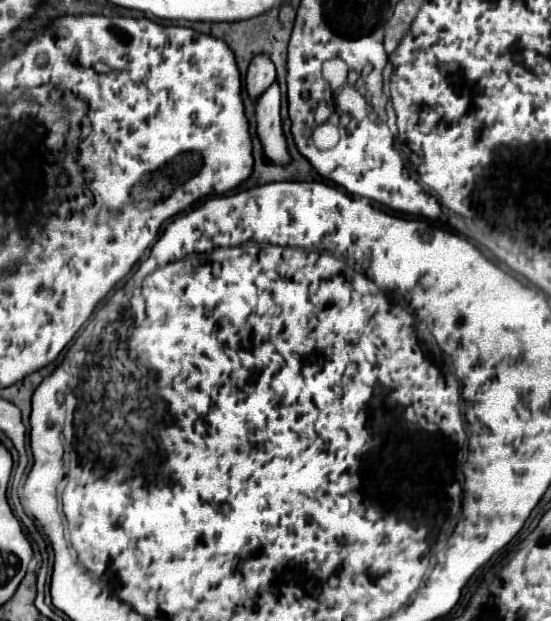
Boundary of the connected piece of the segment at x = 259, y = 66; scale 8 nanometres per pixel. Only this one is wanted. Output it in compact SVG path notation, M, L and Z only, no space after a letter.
M257 55L247 69L247 77L245 77L247 95L253 101L257 101L273 81L275 81L275 67L271 59L267 59L267 55Z

